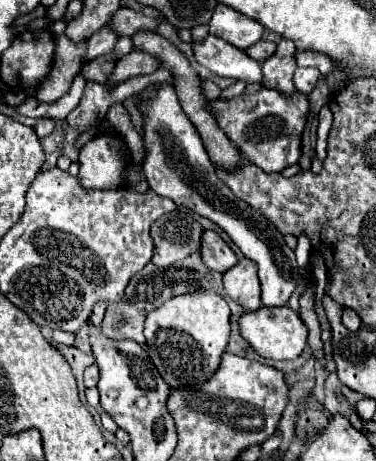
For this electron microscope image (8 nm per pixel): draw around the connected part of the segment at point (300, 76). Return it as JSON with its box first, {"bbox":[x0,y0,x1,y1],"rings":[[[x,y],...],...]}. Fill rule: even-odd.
{"bbox":[292,68,320,94],"rings":[[[296,68],[292,80],[294,80],[294,86],[296,86],[298,92],[310,94],[312,88],[316,86],[318,78],[320,78],[320,72],[314,70],[314,68]]]}

